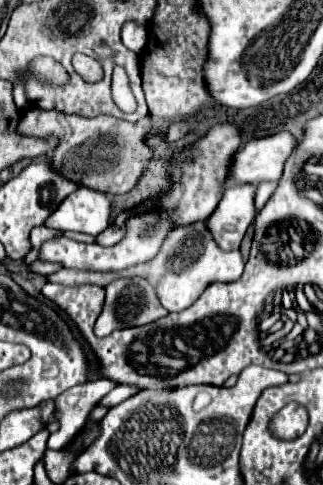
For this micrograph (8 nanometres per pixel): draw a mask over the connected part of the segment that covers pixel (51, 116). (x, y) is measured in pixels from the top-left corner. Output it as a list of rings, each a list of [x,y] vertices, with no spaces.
[[[27,108],[27,112],[23,112],[17,130],[23,136],[35,138],[55,136],[59,142],[49,158],[51,168],[79,186],[87,186],[91,190],[99,190],[111,196],[129,192],[141,178],[147,162],[151,160],[151,150],[147,148],[143,138],[151,130],[149,116],[139,120],[137,124],[129,124],[113,116],[79,118],[79,116],[65,116],[55,110]]]

